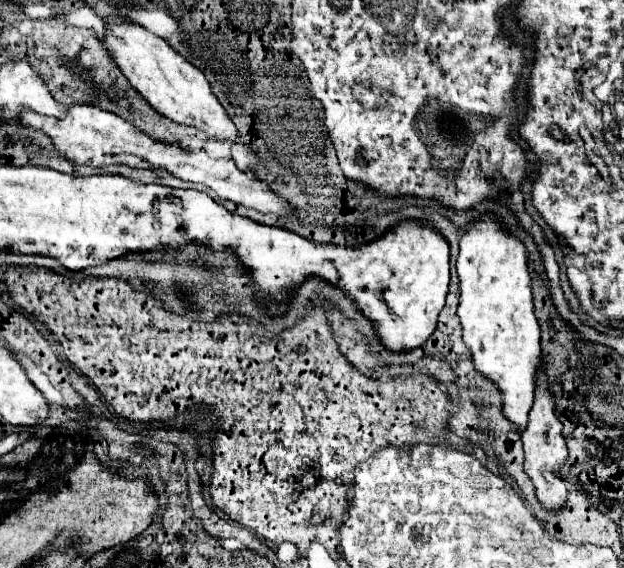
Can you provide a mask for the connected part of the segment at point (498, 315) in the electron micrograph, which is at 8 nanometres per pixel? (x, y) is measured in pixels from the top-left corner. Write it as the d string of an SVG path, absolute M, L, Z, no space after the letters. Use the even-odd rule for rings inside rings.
M485 214L469 226L459 248L457 316L463 328L463 342L471 352L473 368L491 380L503 394L503 416L515 424L517 432L523 432L527 428L529 410L535 400L537 376L541 372L539 322L533 314L525 246L515 236L509 236L493 214Z

